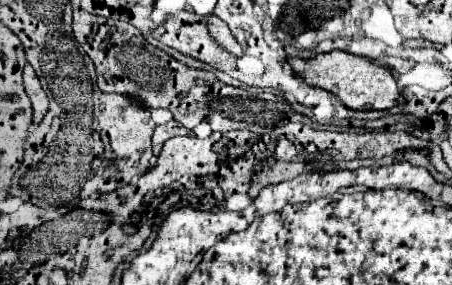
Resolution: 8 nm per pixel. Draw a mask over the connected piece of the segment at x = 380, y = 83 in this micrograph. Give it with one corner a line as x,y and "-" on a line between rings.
332,50
326,54
318,54
312,60
302,60
302,58
290,58
288,60
294,72
298,72
306,84
314,88
322,88
330,94
334,94
346,108
352,110
388,110
392,106
404,104
404,96
400,94
394,76
390,74
388,68
376,64
370,58
356,56
350,52
342,50

